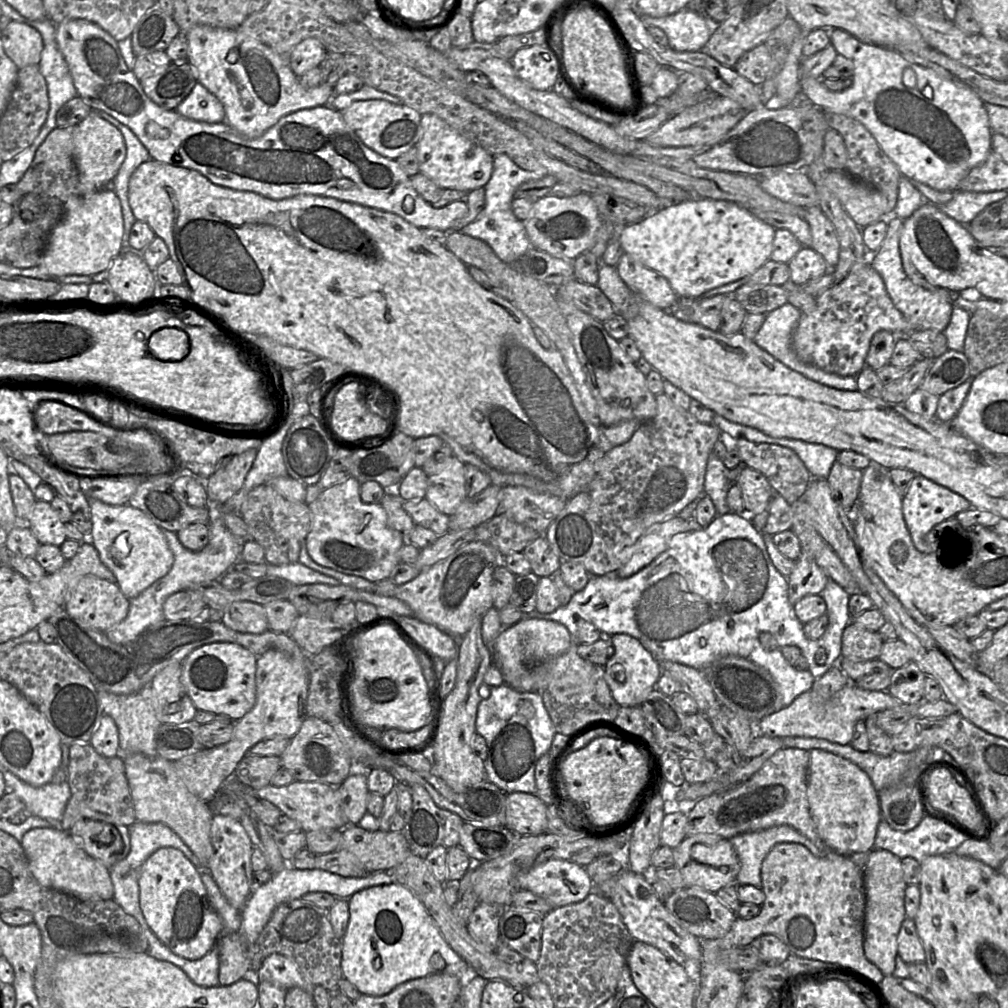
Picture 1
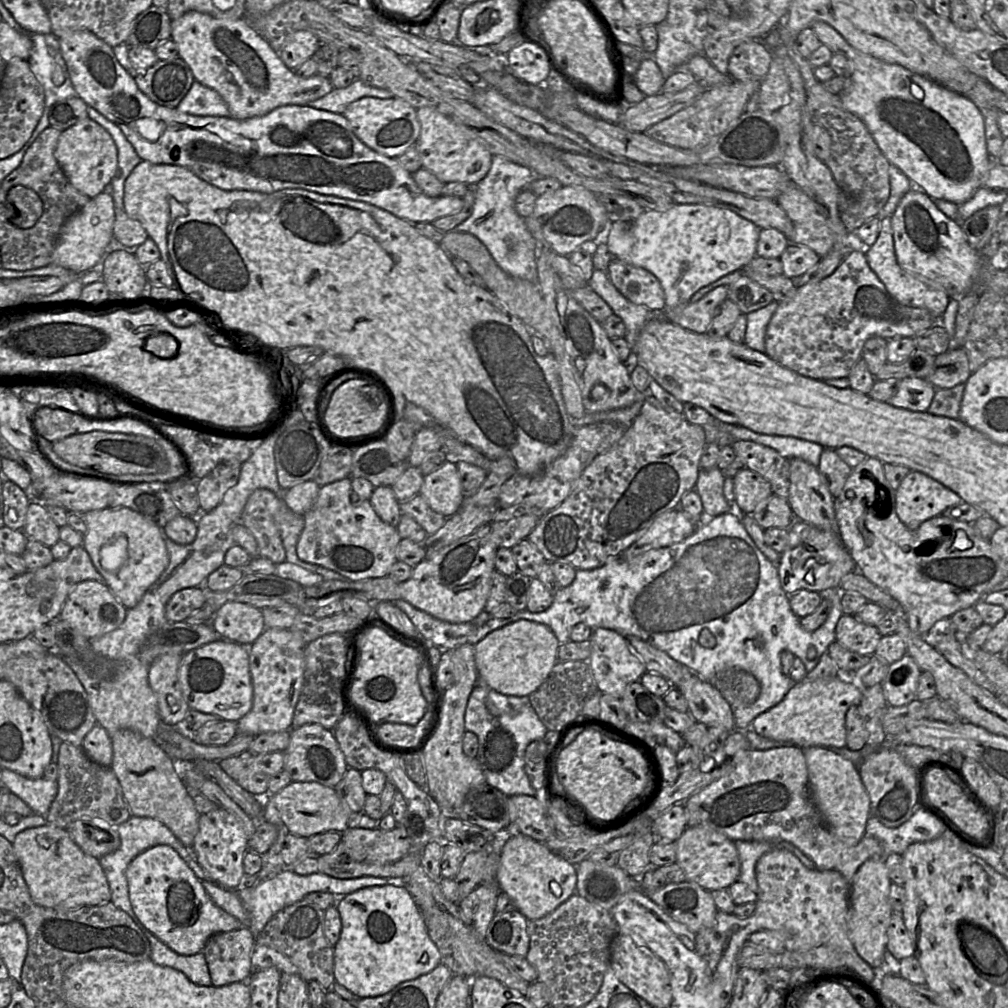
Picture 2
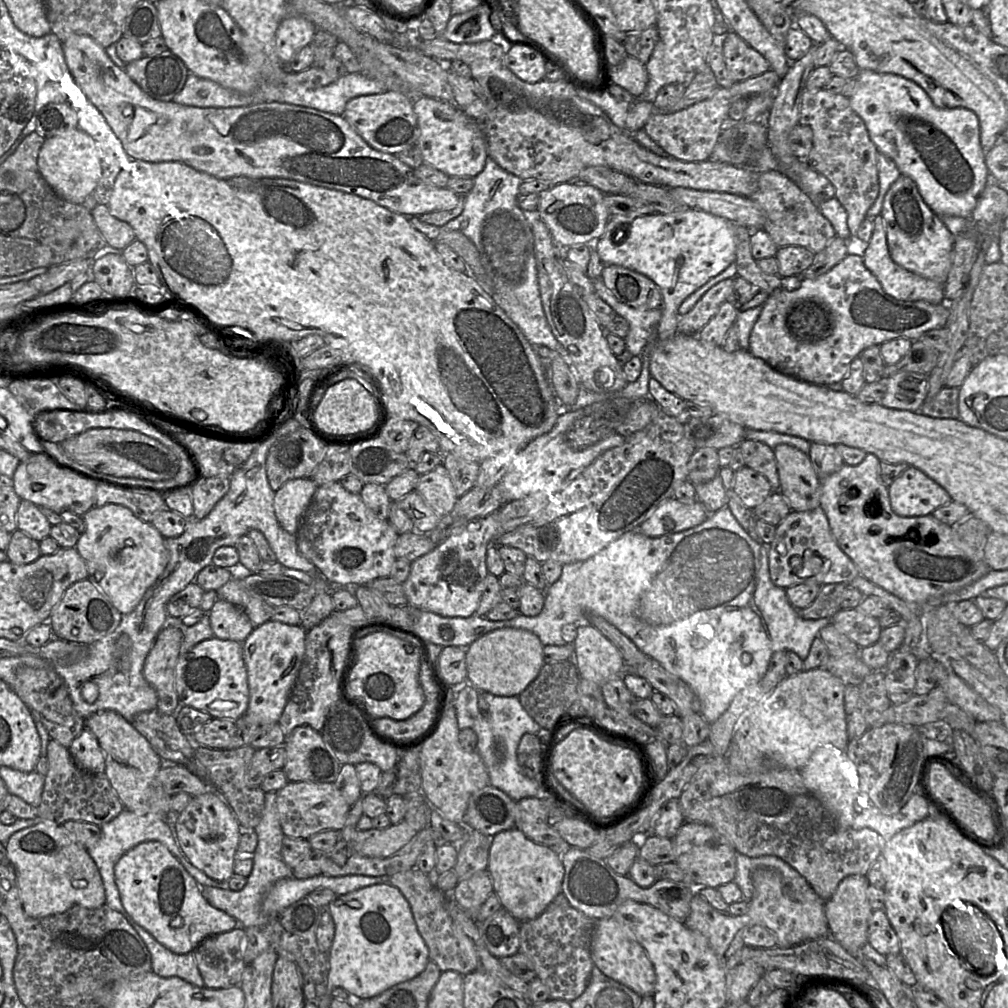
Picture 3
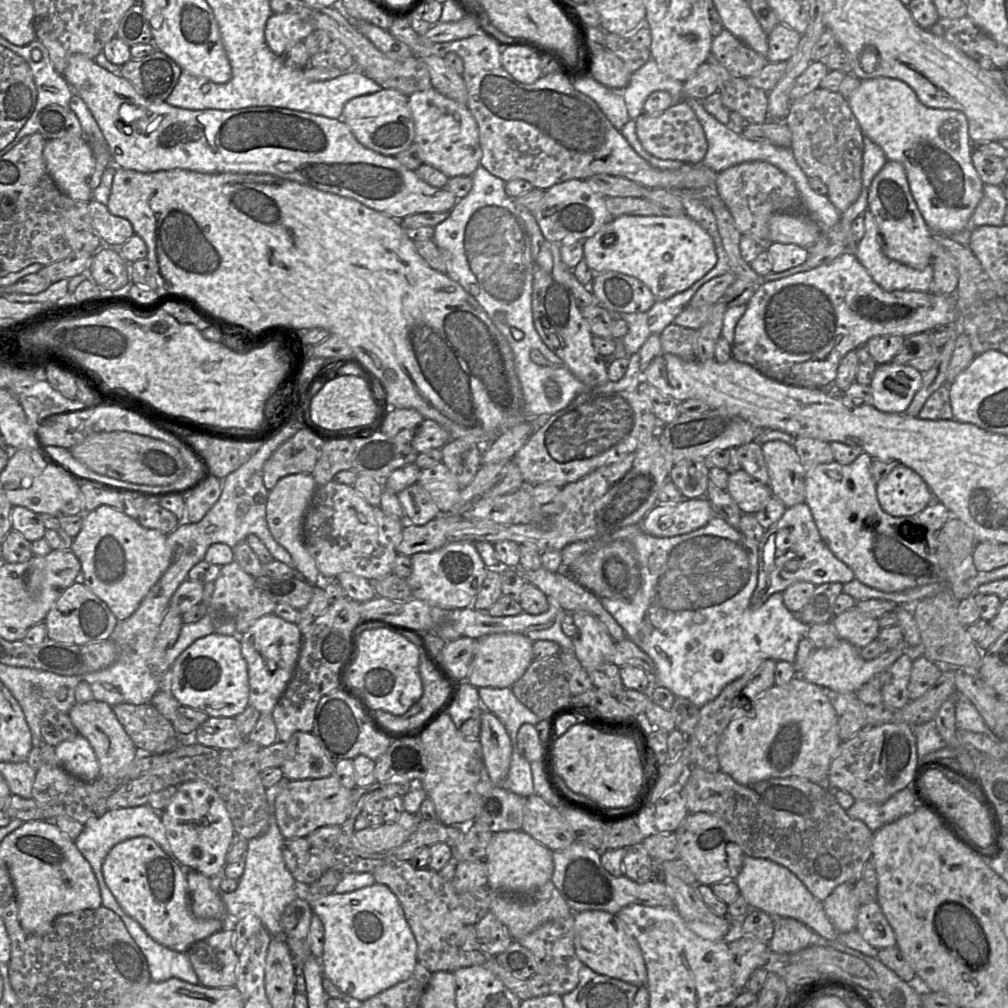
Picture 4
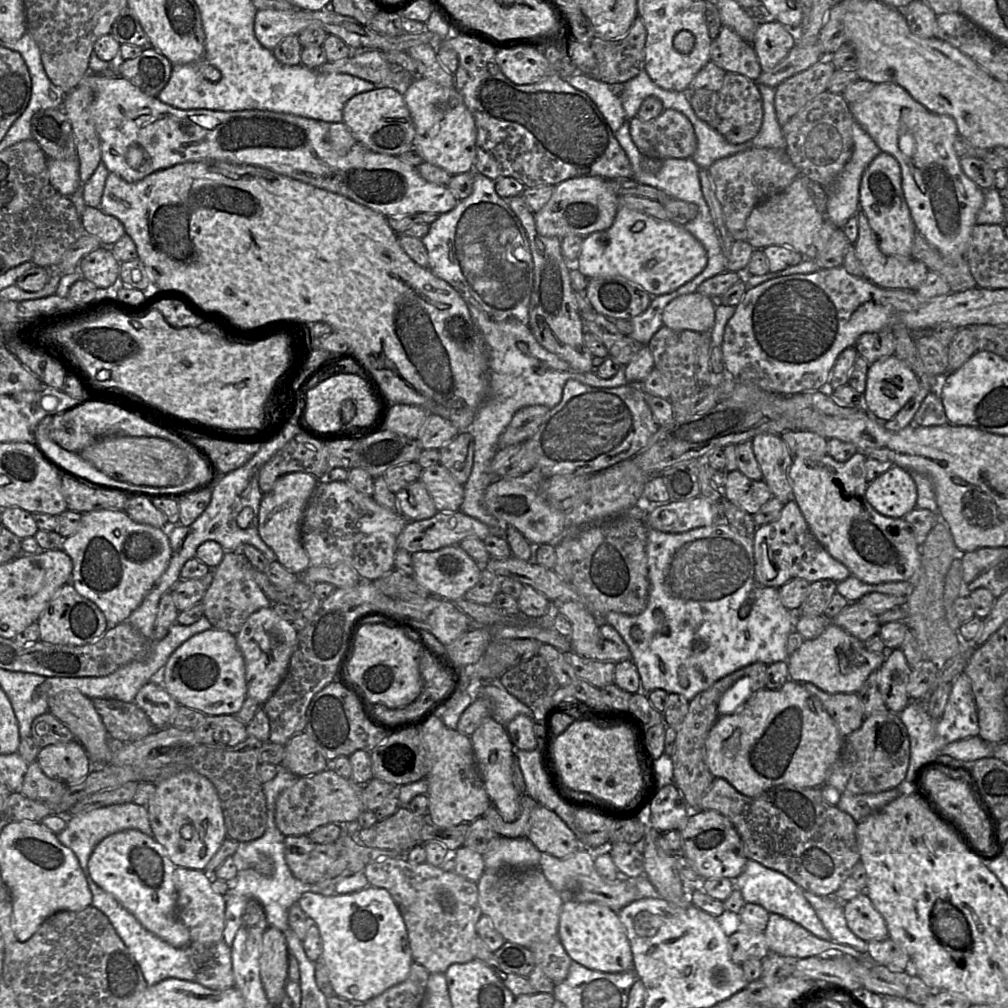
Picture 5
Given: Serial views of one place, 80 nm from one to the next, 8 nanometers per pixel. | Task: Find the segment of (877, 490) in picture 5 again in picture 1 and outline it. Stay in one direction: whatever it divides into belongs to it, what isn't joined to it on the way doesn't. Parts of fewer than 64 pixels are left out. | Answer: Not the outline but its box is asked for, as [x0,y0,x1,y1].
[902,475,971,553]

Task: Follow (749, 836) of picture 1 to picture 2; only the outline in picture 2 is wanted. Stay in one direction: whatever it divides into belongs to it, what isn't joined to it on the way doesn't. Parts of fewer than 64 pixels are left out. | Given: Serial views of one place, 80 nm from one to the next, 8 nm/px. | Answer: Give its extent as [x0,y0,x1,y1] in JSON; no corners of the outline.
[734,841,780,893]

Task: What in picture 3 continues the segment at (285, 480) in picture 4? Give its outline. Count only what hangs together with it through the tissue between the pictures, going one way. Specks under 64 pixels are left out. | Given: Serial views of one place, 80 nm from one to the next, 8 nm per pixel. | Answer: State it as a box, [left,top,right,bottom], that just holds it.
[274,478,318,535]

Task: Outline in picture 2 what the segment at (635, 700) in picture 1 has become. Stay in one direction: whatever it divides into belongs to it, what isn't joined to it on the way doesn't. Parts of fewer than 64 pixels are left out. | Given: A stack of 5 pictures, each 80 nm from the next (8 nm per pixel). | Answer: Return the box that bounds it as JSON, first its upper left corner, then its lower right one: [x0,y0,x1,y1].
[587,628,647,698]

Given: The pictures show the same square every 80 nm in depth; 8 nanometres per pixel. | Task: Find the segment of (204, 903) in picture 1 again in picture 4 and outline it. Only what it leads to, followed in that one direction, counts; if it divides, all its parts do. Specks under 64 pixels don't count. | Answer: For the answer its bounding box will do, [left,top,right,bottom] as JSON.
[102,837,224,952]

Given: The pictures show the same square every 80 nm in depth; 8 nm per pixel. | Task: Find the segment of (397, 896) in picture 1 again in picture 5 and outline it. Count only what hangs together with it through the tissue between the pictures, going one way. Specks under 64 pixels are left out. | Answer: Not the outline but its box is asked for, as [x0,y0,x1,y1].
[297,886,413,1003]

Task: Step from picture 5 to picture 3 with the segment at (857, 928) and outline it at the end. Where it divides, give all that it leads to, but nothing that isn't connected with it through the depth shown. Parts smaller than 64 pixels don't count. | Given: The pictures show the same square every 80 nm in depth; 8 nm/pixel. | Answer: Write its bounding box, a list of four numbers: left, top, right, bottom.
[868,908,902,955]

